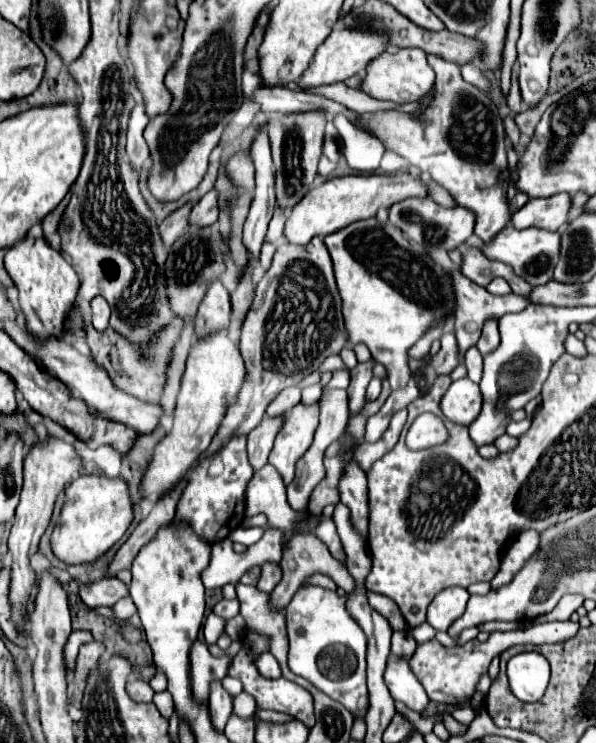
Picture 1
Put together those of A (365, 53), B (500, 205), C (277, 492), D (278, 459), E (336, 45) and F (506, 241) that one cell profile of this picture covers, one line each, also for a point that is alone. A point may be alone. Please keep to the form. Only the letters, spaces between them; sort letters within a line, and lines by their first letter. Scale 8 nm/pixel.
A E
B
C
D
F

